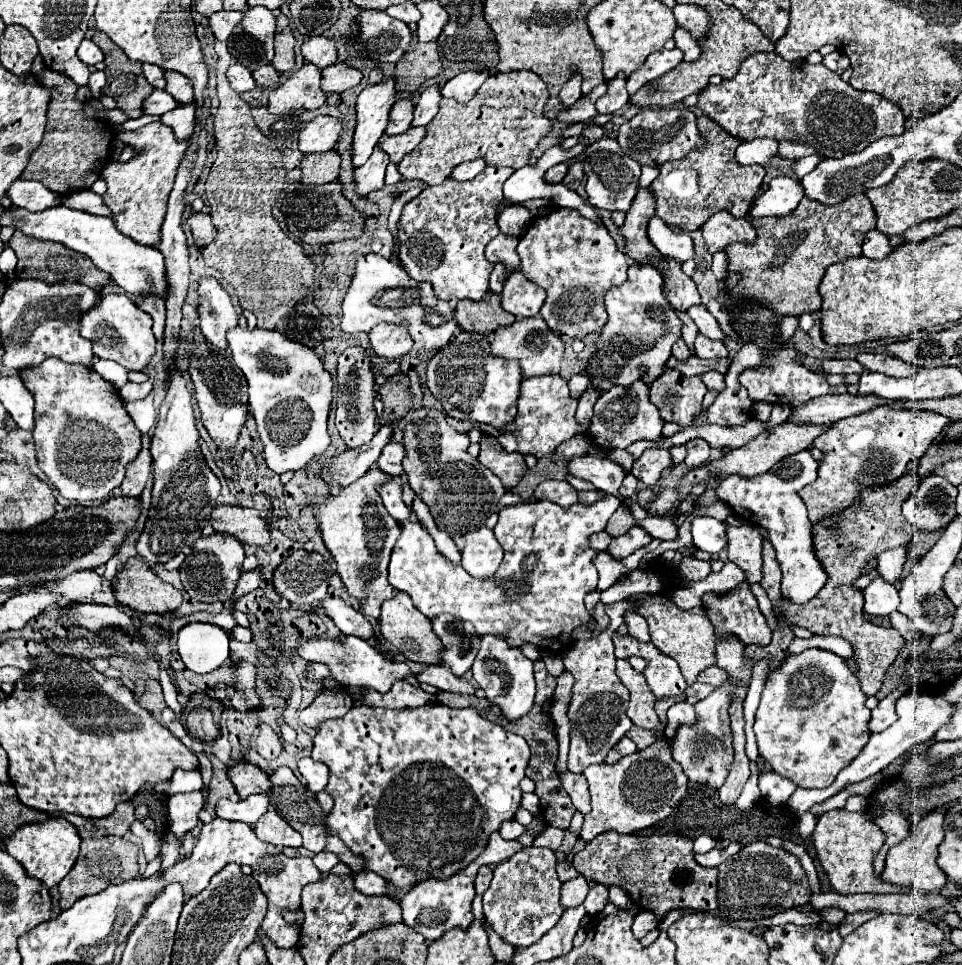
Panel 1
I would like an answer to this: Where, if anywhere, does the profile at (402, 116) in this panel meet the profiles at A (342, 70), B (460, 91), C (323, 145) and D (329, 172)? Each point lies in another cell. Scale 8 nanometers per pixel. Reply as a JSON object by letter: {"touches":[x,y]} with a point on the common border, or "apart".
{"A":"apart","B":"apart","C":"apart","D":"apart"}

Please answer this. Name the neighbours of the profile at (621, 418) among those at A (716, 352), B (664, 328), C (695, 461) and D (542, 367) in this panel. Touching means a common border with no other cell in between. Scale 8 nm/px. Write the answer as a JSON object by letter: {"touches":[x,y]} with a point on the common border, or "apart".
{"A":"apart","B":{"touches":[626,387]},"C":"apart","D":"apart"}

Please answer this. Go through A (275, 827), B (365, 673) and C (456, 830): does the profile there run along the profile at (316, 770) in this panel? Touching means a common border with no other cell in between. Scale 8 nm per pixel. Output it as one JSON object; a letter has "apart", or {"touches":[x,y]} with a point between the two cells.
{"A":"apart","B":"apart","C":{"touches":[326,767]}}

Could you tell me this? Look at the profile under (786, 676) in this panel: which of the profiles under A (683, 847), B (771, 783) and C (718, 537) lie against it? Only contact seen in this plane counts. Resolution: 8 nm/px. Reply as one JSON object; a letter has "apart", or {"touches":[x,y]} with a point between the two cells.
{"A":"apart","B":{"touches":[785,777]},"C":"apart"}

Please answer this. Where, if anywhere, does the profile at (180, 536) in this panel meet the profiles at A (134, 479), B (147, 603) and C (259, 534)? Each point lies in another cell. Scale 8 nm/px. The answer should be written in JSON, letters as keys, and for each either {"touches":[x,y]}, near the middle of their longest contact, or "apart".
{"A":{"touches":[150,456]},"B":{"touches":[144,560]},"C":{"touches":[210,514]}}

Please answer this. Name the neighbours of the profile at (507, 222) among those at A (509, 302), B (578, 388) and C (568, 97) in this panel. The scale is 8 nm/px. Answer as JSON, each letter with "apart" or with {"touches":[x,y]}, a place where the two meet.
{"A":"apart","B":"apart","C":"apart"}

